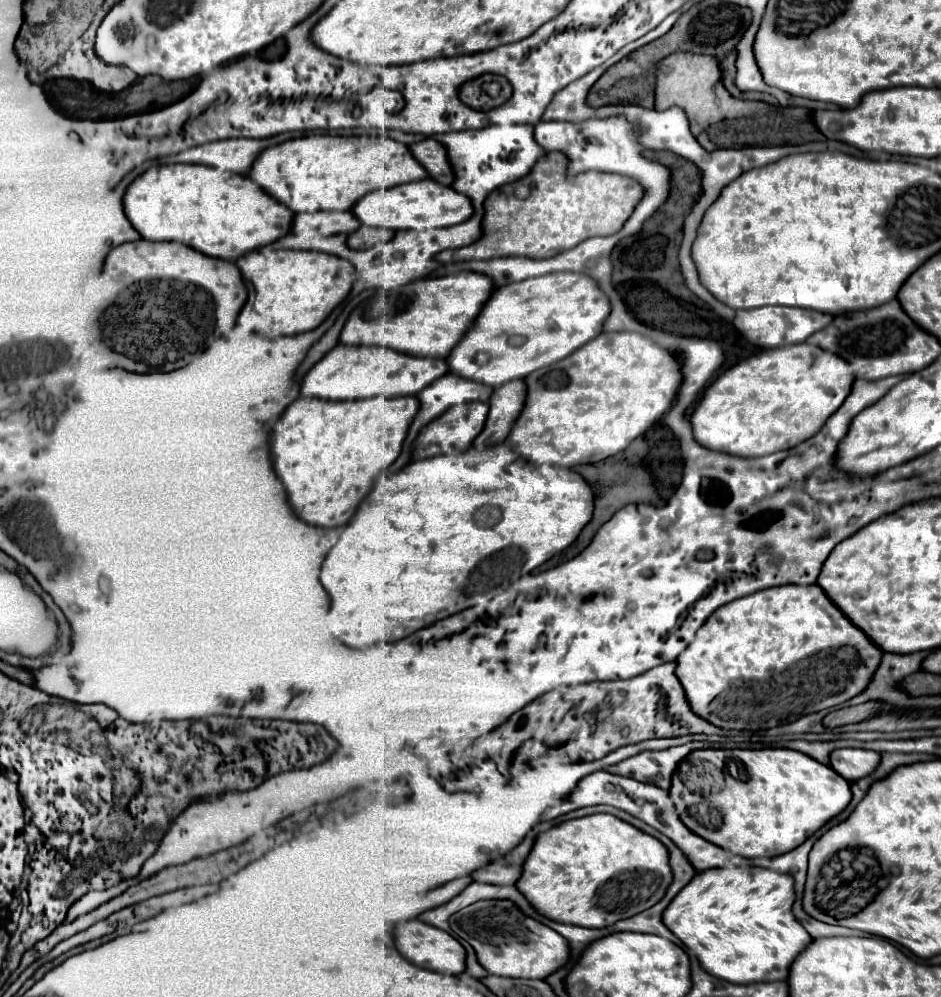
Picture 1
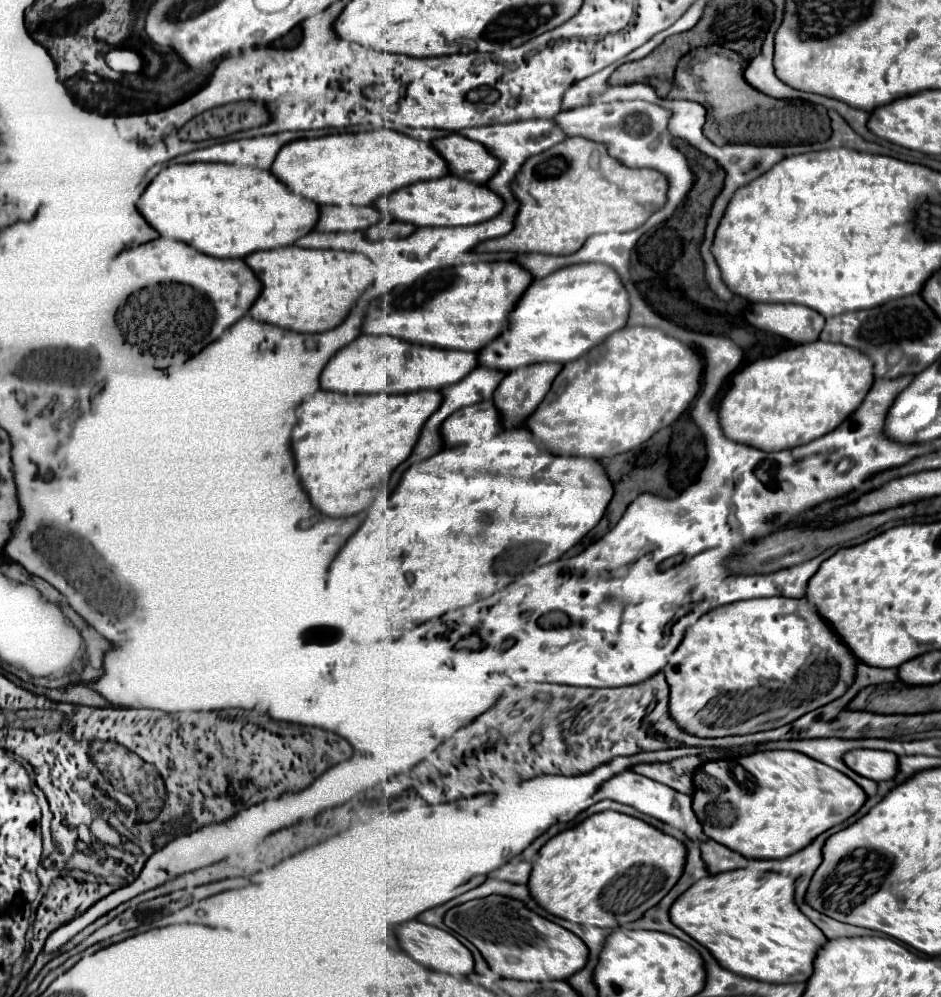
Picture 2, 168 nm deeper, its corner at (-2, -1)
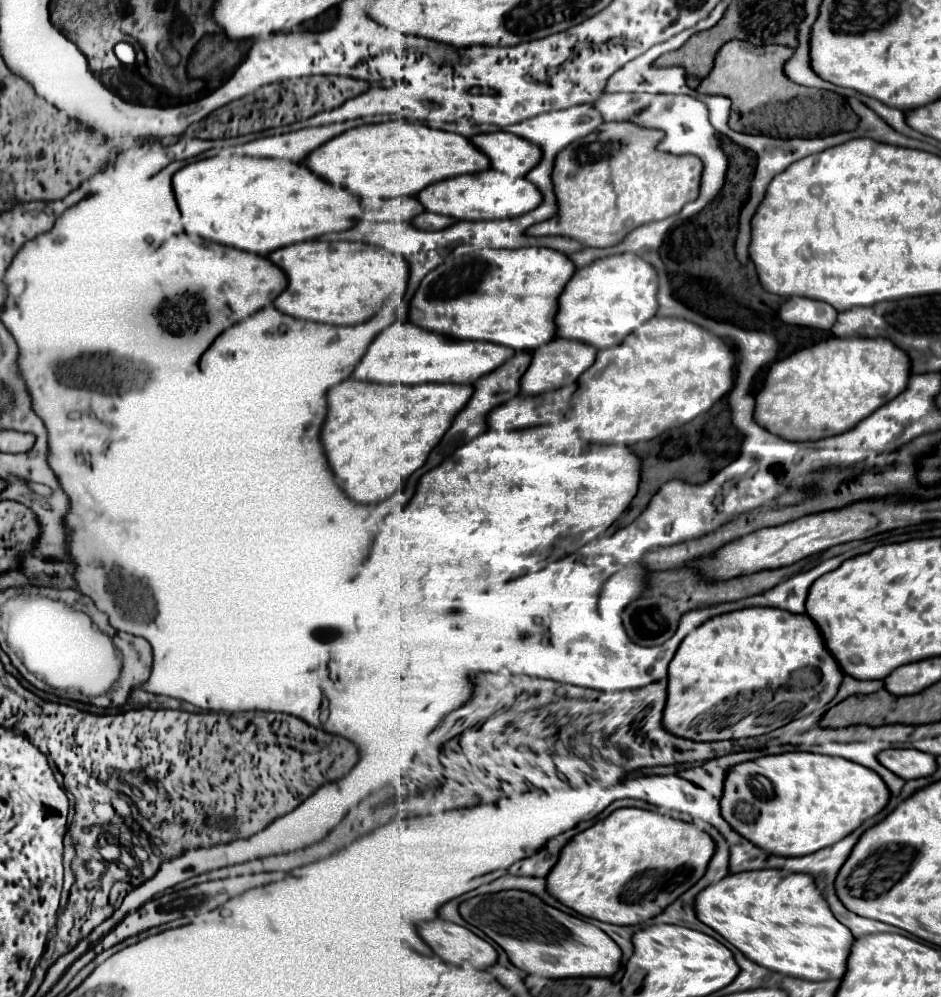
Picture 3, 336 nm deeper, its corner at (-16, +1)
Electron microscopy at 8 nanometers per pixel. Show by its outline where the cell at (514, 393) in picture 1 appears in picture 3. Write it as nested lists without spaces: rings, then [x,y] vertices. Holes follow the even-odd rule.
[[[556,338],[544,346],[540,346],[538,350],[534,350],[534,358],[530,364],[530,370],[522,376],[522,394],[544,394],[548,390],[556,390],[562,388],[566,384],[572,384],[578,380],[578,376],[588,370],[588,366],[592,366],[594,358],[596,358],[596,348],[584,344],[584,342],[576,342],[576,340],[566,340],[566,338]]]

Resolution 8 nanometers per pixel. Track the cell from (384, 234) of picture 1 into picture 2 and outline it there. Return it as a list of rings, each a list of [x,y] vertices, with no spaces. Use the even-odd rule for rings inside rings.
[[[378,222],[366,230],[368,240],[384,240],[384,238],[406,238],[416,230],[412,224],[404,222]]]

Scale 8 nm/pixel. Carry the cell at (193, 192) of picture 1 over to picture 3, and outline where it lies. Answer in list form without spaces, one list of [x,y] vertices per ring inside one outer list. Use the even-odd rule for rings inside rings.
[[[230,156],[230,158],[206,158],[192,162],[178,170],[172,178],[176,192],[176,202],[184,218],[184,230],[188,234],[198,234],[212,242],[232,246],[238,250],[268,256],[272,250],[320,238],[322,234],[342,232],[358,224],[362,216],[360,198],[340,186],[334,186],[304,164],[286,162],[278,158],[250,158],[250,156]]]

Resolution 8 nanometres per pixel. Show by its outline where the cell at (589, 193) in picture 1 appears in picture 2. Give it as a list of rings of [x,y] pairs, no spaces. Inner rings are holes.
[[[566,138],[564,142],[548,148],[546,152],[528,158],[512,180],[510,190],[520,204],[514,218],[514,230],[506,236],[486,240],[486,252],[564,256],[574,254],[578,248],[582,248],[584,240],[592,234],[630,232],[642,226],[652,216],[652,212],[656,212],[666,200],[666,178],[650,168],[626,168],[616,160],[610,160],[602,144],[594,144],[582,138]]]

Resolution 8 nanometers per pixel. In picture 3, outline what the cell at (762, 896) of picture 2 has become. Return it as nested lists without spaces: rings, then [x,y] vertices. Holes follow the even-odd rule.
[[[782,870],[730,874],[728,878],[704,888],[696,896],[696,914],[742,954],[748,954],[748,958],[768,966],[770,970],[812,980],[840,980],[846,974],[846,960],[854,936],[834,918],[828,902],[822,898],[810,874],[788,874]]]

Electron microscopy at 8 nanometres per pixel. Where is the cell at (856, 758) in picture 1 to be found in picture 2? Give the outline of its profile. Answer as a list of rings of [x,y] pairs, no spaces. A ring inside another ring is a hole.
[[[850,750],[844,754],[844,764],[856,774],[870,780],[890,780],[898,770],[898,756],[882,750]]]

